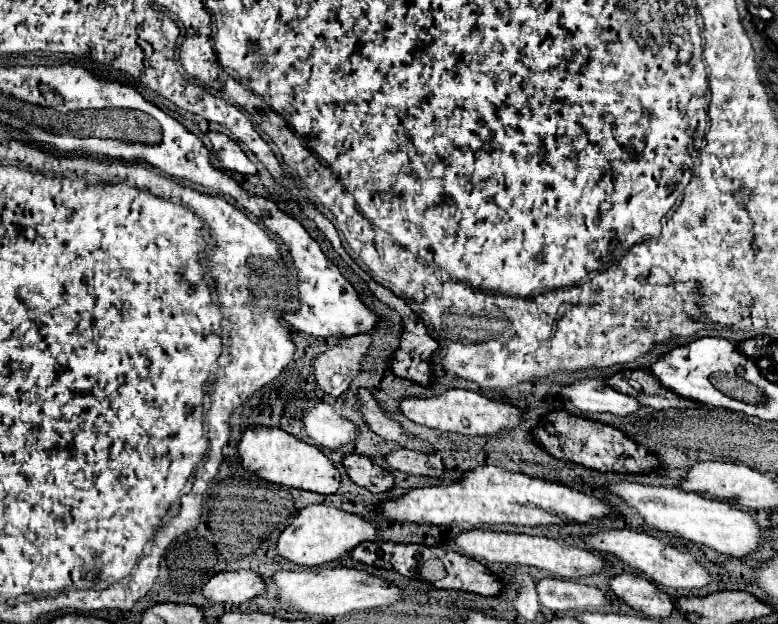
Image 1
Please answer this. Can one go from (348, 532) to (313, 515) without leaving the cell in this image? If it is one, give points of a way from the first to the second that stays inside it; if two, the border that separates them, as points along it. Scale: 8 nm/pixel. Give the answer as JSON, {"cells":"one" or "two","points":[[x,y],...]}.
{"cells":"one","points":[[331,520]]}

